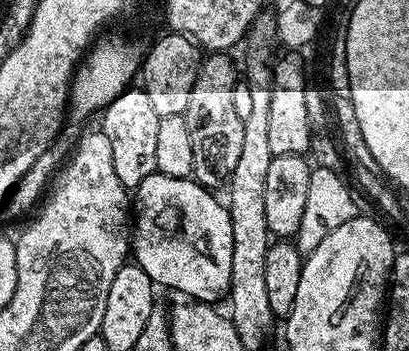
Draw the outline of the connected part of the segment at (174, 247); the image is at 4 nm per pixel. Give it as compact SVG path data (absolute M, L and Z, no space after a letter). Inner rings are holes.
M154 174L145 177L145 181L141 181L141 185L134 188L133 191L133 234L129 240L130 250L133 252L133 262L141 269L145 269L145 273L151 278L151 282L160 288L172 287L175 291L180 291L180 296L186 297L191 301L200 303L218 304L219 298L226 296L231 290L231 274L233 273L233 225L231 224L231 213L226 206L223 207L214 199L212 192L208 188L203 187L200 183L196 183L194 178L178 179L177 177L169 177L168 175Z

